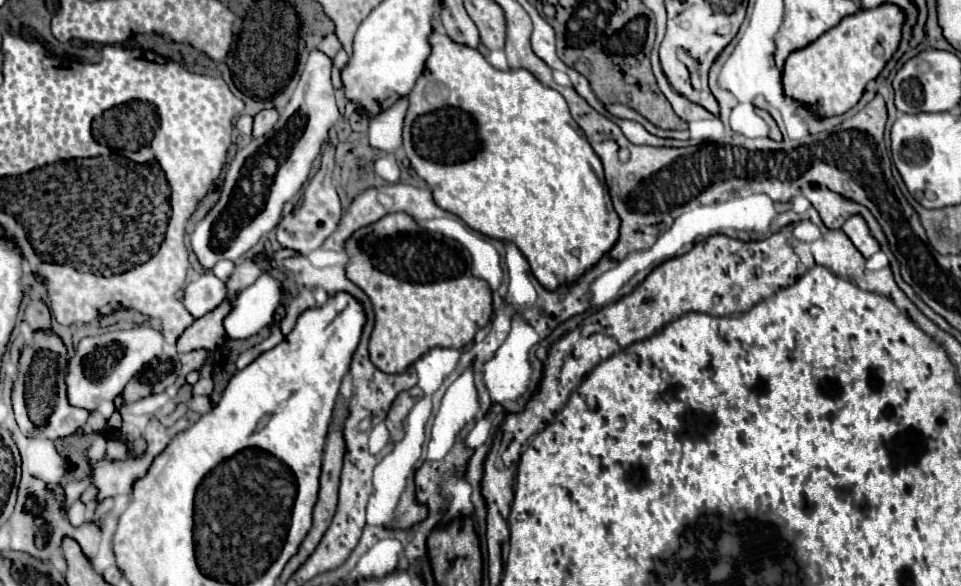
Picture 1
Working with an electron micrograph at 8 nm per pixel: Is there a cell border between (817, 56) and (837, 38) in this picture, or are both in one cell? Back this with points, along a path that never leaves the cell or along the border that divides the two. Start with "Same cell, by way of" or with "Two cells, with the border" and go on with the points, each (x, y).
Same cell, by way of (814, 51), (828, 48)

